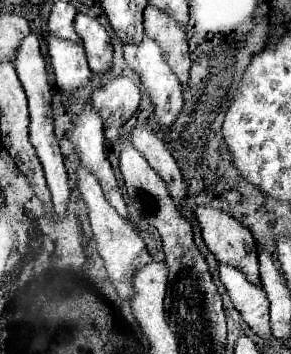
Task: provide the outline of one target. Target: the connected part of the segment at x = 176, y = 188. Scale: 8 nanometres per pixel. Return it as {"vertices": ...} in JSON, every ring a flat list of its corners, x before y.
{"vertices":[[135,126,129,132,129,138,131,138,133,146,145,156,149,166,165,180,171,198,179,206,183,196,185,196,185,184,183,184,183,178,181,178,181,170,175,164,173,156,167,152,165,144,145,126]]}

